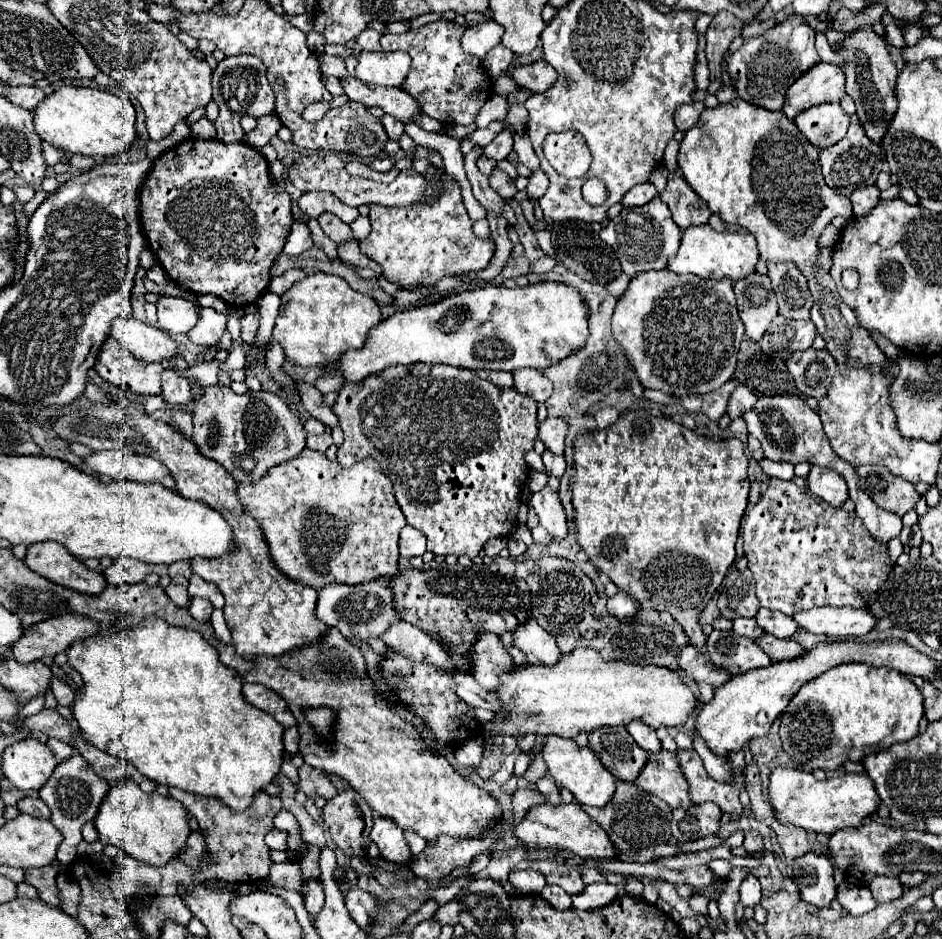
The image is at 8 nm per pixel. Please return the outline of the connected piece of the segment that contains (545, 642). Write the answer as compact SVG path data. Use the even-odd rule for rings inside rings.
M528 617L528 623L520 623L516 631L512 631L514 647L518 647L528 663L534 665L554 665L558 663L562 651L556 647L554 637L544 631L532 617Z

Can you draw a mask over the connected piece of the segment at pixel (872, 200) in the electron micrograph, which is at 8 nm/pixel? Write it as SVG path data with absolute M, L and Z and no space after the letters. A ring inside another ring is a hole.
M876 185L862 187L862 189L854 191L850 199L854 205L854 215L866 215L880 203L880 189Z

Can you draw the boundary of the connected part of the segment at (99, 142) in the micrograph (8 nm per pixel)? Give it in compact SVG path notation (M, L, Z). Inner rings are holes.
M62 85L34 109L34 127L46 143L72 155L78 153L90 157L112 157L128 151L136 137L134 119L136 113L130 99L118 97L110 91L72 85Z

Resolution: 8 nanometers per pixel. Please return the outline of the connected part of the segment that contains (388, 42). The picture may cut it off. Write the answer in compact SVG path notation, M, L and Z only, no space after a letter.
M438 19L420 29L410 29L402 35L386 33L380 39L382 51L400 49L410 55L412 66L402 89L408 95L412 95L420 103L420 107L424 107L424 113L428 117L438 119L442 125L450 123L472 125L476 113L490 97L490 77L484 71L480 59L462 51L460 47L462 33L464 33L462 25Z

